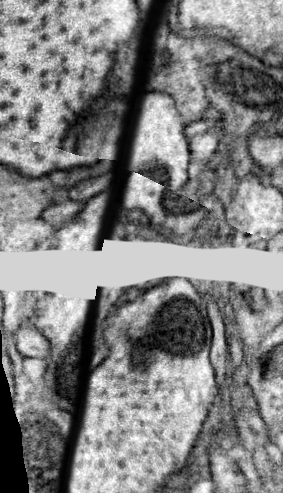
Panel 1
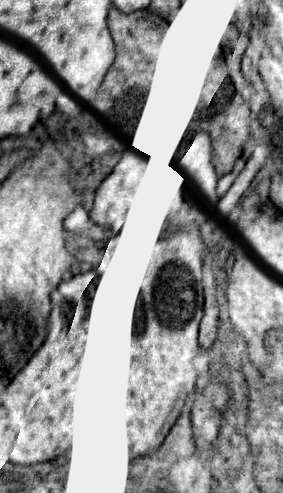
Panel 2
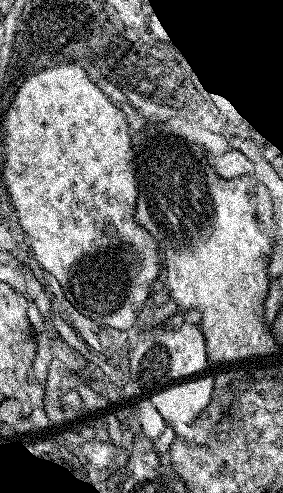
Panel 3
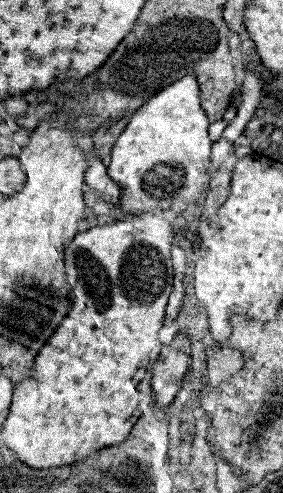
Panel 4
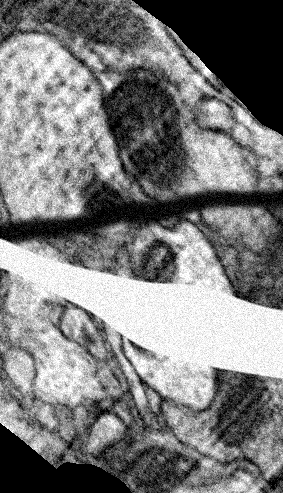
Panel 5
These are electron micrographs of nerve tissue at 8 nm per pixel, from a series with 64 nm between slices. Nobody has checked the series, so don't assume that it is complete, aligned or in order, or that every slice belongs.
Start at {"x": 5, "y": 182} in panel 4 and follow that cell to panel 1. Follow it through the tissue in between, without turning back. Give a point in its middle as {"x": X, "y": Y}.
{"x": 58, "y": 214}

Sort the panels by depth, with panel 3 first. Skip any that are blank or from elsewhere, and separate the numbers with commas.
3, 1, 5, 2, 4

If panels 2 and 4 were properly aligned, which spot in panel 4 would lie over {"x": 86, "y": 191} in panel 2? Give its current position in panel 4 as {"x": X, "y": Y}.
{"x": 105, "y": 146}

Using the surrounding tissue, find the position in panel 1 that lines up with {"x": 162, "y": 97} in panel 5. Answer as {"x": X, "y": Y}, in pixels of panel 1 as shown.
{"x": 60, "y": 381}

